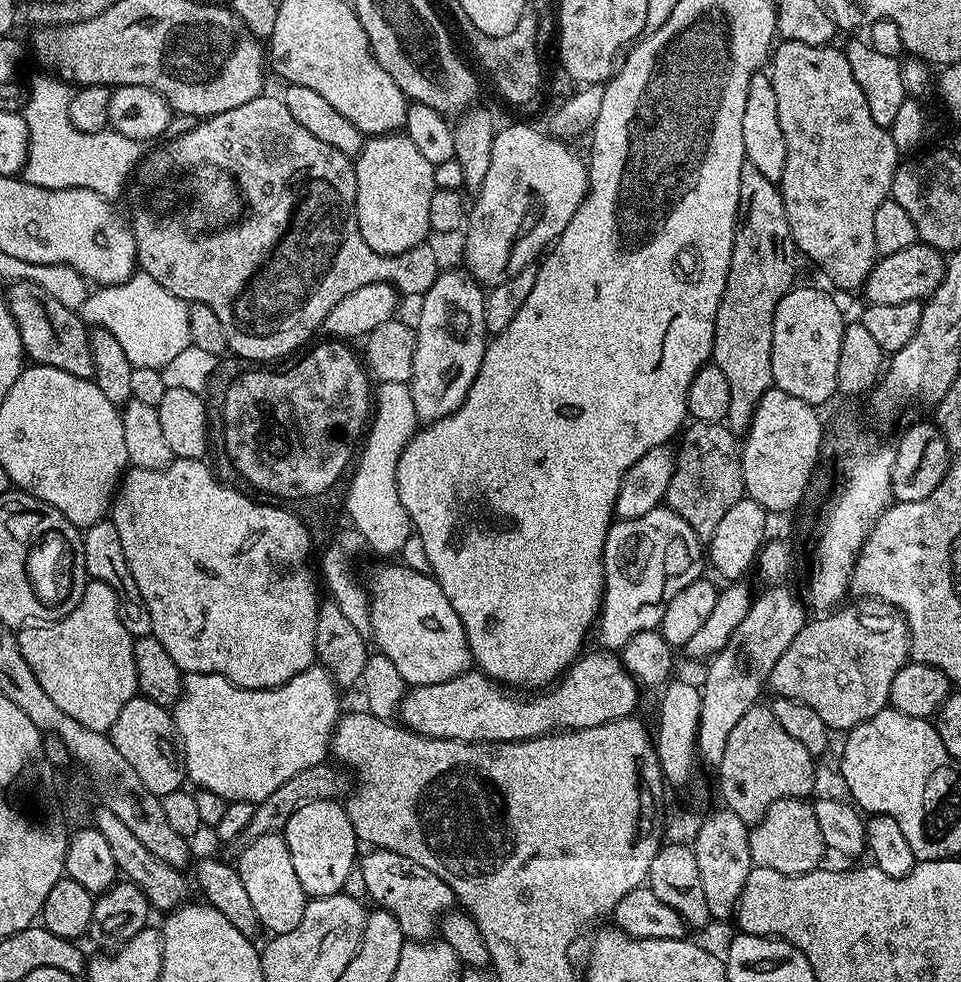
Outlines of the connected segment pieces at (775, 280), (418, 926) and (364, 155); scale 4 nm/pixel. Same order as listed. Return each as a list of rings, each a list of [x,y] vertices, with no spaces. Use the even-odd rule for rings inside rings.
[[[745,162],[740,179],[740,210],[734,234],[734,250],[730,254],[730,270],[726,278],[726,290],[718,306],[714,338],[712,339],[711,363],[722,370],[729,382],[729,412],[726,423],[737,438],[747,433],[752,425],[754,410],[766,394],[774,387],[772,383],[772,335],[774,334],[774,310],[778,302],[797,283],[796,256],[798,249],[790,234],[790,222],[786,218],[786,206],[777,181],[766,178],[753,164]]]
[[[372,848],[359,857],[358,880],[368,891],[373,905],[386,909],[394,918],[398,918],[398,926],[402,926],[402,934],[409,941],[424,942],[428,936],[437,931],[440,917],[457,903],[456,895],[438,878],[438,874],[430,874],[426,866],[418,866],[418,862],[410,862],[410,858],[402,858],[402,854],[394,854],[385,848]]]
[[[407,134],[367,137],[354,163],[356,165],[356,217],[358,230],[366,246],[370,246],[370,250],[383,256],[397,256],[414,246],[425,243],[432,232],[430,198],[437,190],[434,182],[436,165],[426,162],[425,156],[414,147],[414,142],[410,142]]]

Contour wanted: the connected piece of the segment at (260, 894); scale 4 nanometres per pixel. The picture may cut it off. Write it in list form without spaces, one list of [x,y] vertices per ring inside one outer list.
[[[283,835],[258,838],[250,842],[239,855],[238,871],[246,886],[246,898],[250,898],[250,906],[254,906],[261,929],[268,931],[269,928],[272,934],[294,930],[294,926],[302,922],[309,897],[302,890],[302,882],[298,882],[298,873],[294,870],[294,861],[290,858]]]

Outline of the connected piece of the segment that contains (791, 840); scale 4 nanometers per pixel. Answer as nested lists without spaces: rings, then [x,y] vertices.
[[[804,798],[779,800],[766,810],[766,814],[758,823],[751,825],[750,858],[757,868],[778,870],[778,874],[806,874],[815,872],[825,863],[826,849],[822,830],[818,830],[818,822],[814,819],[812,804]]]

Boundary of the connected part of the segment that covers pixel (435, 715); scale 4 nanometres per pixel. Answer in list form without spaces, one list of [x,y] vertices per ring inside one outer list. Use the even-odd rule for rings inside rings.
[[[585,651],[576,663],[561,675],[559,680],[543,689],[539,694],[517,694],[515,691],[505,690],[491,676],[486,676],[479,670],[469,670],[446,682],[417,684],[400,701],[399,719],[402,721],[403,727],[417,732],[419,736],[442,738],[443,740],[469,740],[471,744],[533,740],[535,736],[556,734],[561,730],[602,726],[606,722],[629,719],[635,713],[632,711],[635,710],[636,703],[640,700],[641,689],[635,678],[628,673],[623,659],[615,651],[595,651]]]

